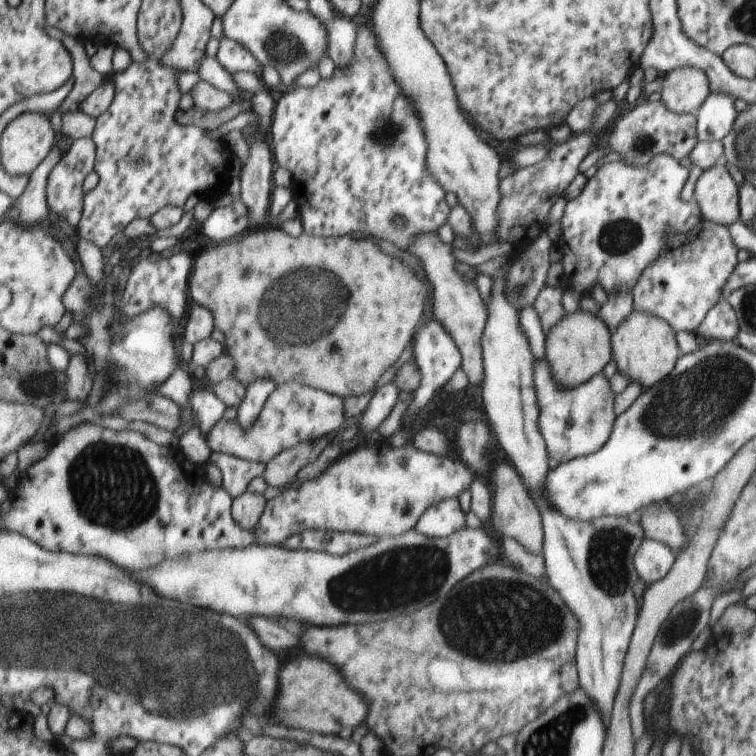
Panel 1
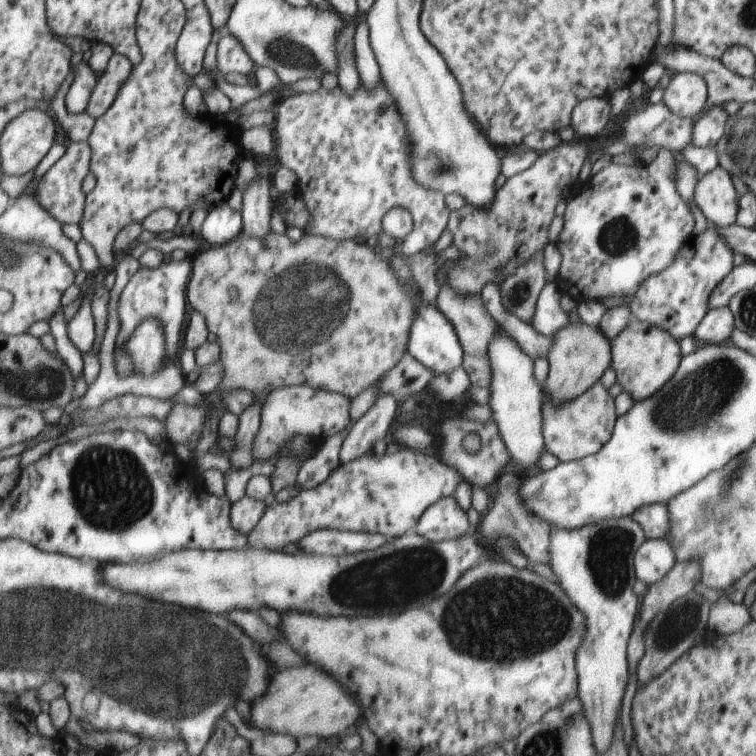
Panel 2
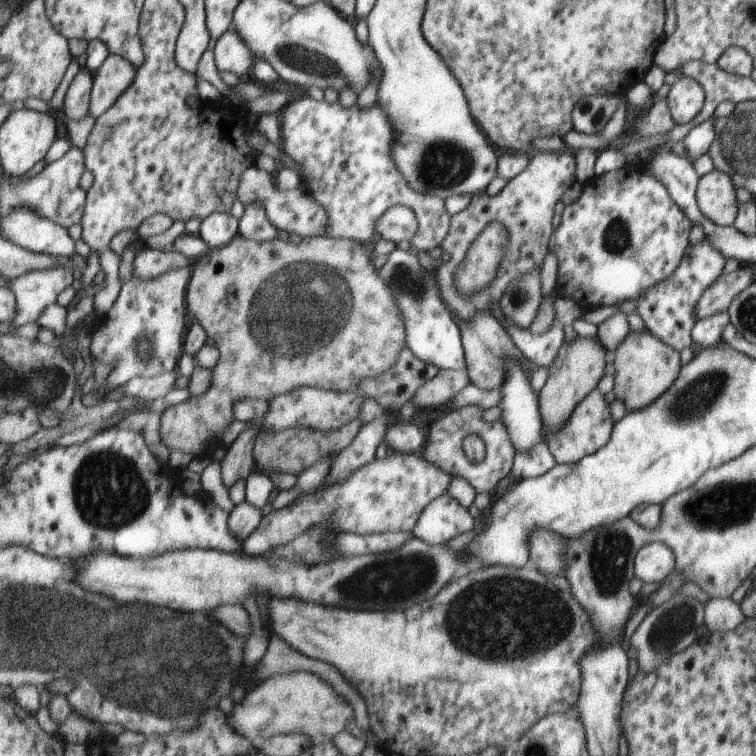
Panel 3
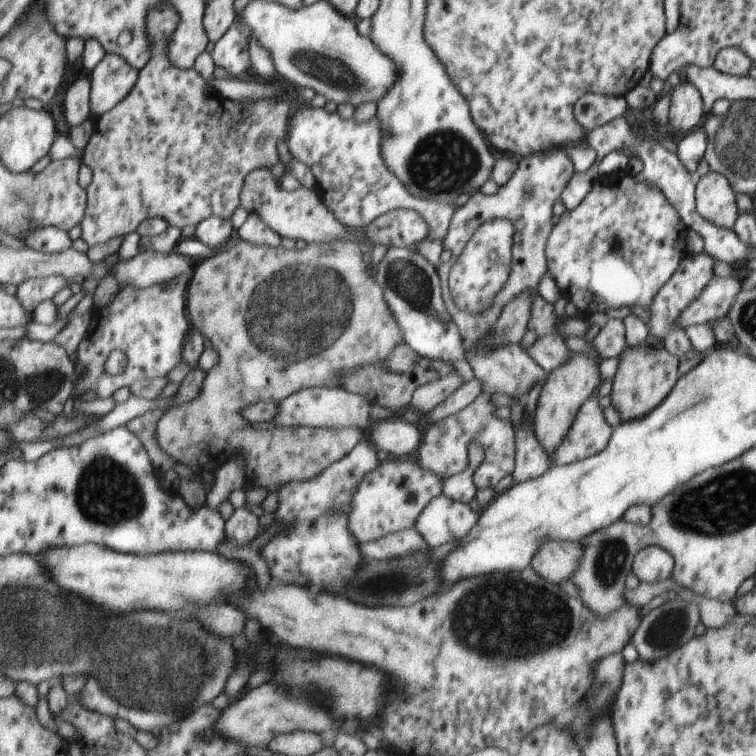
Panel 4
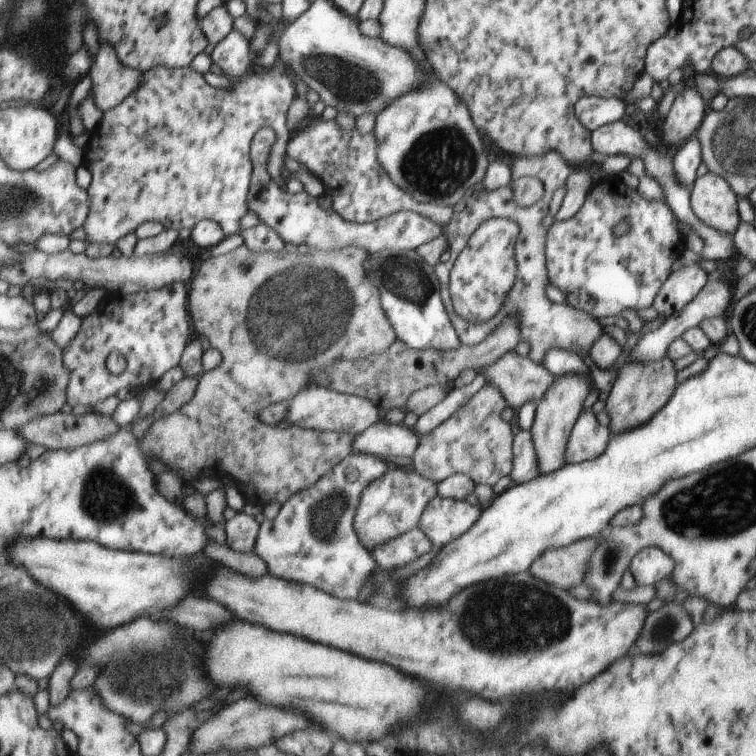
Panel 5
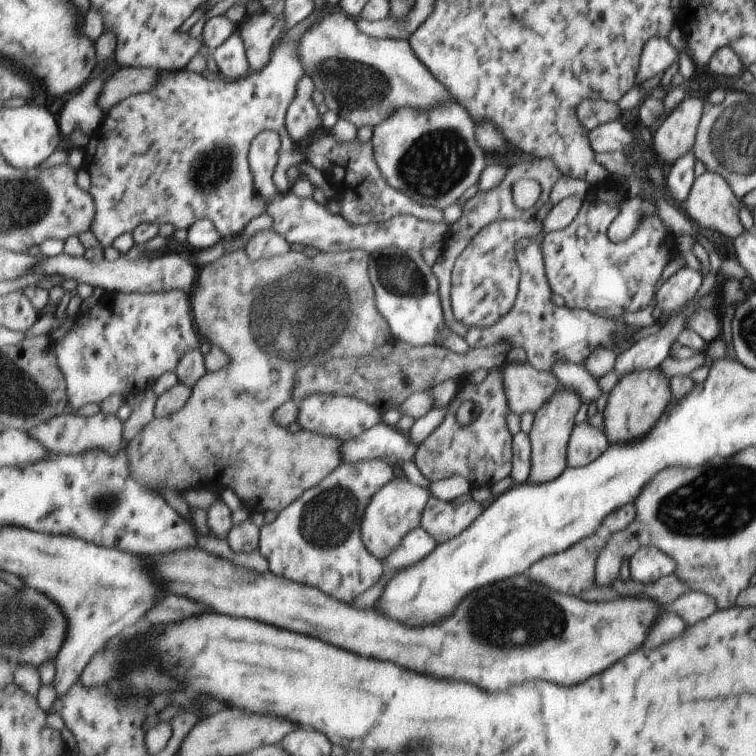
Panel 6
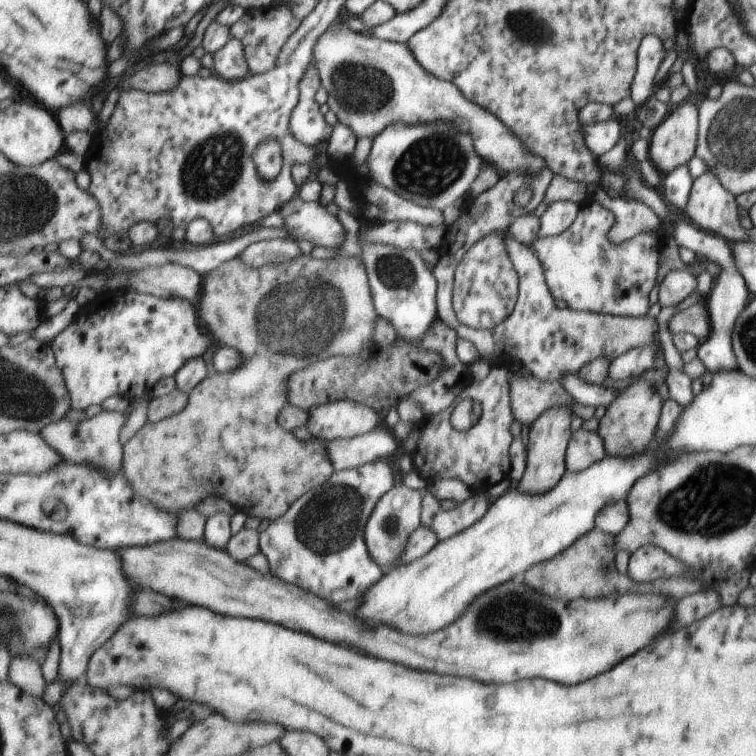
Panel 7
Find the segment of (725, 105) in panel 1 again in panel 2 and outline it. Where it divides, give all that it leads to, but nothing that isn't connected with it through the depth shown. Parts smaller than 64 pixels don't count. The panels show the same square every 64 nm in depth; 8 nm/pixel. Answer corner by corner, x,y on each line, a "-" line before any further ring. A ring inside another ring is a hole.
711,108
704,117
693,126
691,144
695,147
714,147
720,137
728,133
727,118
723,108

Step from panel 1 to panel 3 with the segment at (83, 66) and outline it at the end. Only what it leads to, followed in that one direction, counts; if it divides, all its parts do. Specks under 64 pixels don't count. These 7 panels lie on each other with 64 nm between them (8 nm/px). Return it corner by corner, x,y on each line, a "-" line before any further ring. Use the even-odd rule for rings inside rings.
88,69
81,71
75,76
63,102
64,112
72,121
82,120
91,114
95,74

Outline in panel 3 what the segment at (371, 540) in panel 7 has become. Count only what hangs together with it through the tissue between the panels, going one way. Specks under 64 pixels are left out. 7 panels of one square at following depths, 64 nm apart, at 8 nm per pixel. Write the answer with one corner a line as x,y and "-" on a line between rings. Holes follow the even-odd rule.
422,450
389,453
387,458
365,465
344,483
322,491
318,488
308,495
302,494
280,510
272,510
266,518
262,518
258,530
242,542
242,550
248,555
266,556
272,547
288,544
314,525
326,525
360,536
412,532
426,506
437,496
446,494
452,477
430,464

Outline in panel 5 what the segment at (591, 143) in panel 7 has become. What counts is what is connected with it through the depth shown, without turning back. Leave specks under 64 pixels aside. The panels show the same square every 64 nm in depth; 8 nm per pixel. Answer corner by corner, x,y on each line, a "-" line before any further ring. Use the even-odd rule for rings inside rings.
620,119
613,123
602,125
600,128
592,131
592,145
594,150
605,155
624,154
632,159
641,158
645,164
646,174
651,176
663,188
664,196
667,198
667,204
674,212
674,216
686,224
690,224
700,238
704,241
704,250
701,254
706,260
721,260
724,262
727,258
738,256
732,240
732,236
726,233
718,232
716,229
705,225
695,214
691,207
691,187
681,187
675,181
673,171
673,152
658,152
654,147
648,144
644,137
632,127
626,125
625,121

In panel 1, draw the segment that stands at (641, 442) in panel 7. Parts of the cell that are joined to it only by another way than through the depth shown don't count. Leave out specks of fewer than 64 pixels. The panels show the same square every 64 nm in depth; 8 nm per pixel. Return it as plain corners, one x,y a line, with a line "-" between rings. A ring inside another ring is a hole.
638,311
612,333
613,362
617,371
631,382
638,382
644,391
652,389
674,372
682,352
673,327
665,320

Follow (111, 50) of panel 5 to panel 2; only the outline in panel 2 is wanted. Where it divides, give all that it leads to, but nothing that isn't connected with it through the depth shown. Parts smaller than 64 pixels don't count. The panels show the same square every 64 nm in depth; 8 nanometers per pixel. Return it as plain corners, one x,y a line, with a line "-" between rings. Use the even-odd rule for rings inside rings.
116,53
106,72
99,78
87,112
97,119
104,116
114,106
122,87
132,76
134,69
135,64
131,58
122,53

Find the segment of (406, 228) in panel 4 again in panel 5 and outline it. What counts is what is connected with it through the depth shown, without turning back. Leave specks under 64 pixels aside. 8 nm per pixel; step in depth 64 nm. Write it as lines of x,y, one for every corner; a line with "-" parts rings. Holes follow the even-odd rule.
265,128
257,132
252,142
253,176
250,200
247,200
247,203
254,214
257,214
266,226
273,228
286,244
306,244
311,250
320,251
337,251
355,246
366,248
373,254
395,250
415,251
418,246
434,238
444,237
444,228
441,224
412,211
400,211
376,222
351,223
344,220
336,211
322,208
318,204
318,199
305,190
298,194
288,192
285,187
275,183
267,169
267,160
276,139
276,133
272,128

